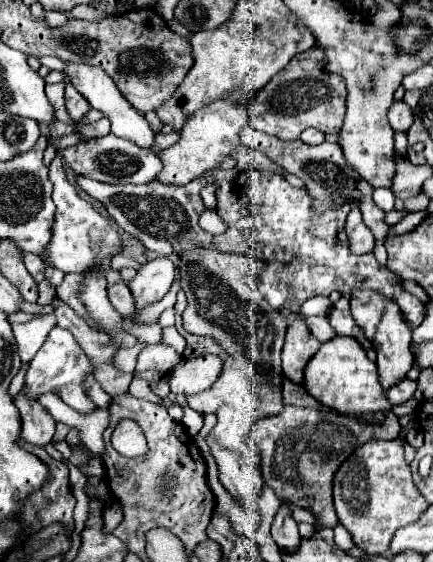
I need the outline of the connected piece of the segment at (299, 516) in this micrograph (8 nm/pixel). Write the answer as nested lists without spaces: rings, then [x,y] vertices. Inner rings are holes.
[[[292,504],[292,510],[294,510],[294,520],[296,522],[308,522],[308,524],[312,524],[314,528],[318,528],[318,518],[310,512],[310,510],[304,510],[304,508],[298,508],[298,506],[294,506]]]

